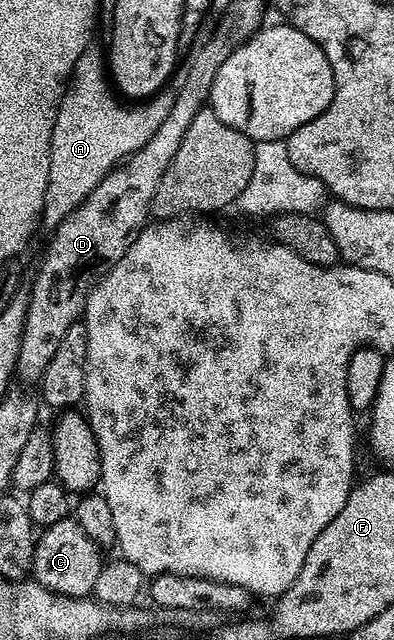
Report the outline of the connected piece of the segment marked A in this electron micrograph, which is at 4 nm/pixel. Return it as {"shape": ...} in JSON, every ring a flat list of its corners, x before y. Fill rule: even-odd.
{"shape":[[91,47,76,59,76,67,70,72,62,101,58,104,52,131,48,187,44,191,40,222,43,230,52,231,62,223,76,207,80,207,82,200,92,192,96,183,100,183,100,179,104,179,104,175,144,147,144,143,156,133,156,127,164,123,168,111,172,111,174,93,166,92,159,91,137,103,127,103,116,96,108,80,103,50,101,53,97,47]]}

